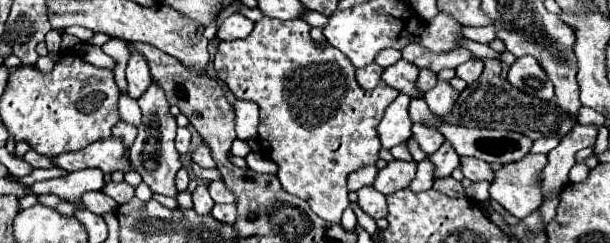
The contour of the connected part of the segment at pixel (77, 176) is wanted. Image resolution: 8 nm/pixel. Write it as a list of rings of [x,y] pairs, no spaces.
[[[77,170],[61,178],[35,182],[31,188],[35,190],[35,194],[57,194],[69,202],[79,202],[83,192],[101,190],[101,186],[103,186],[101,170]]]

